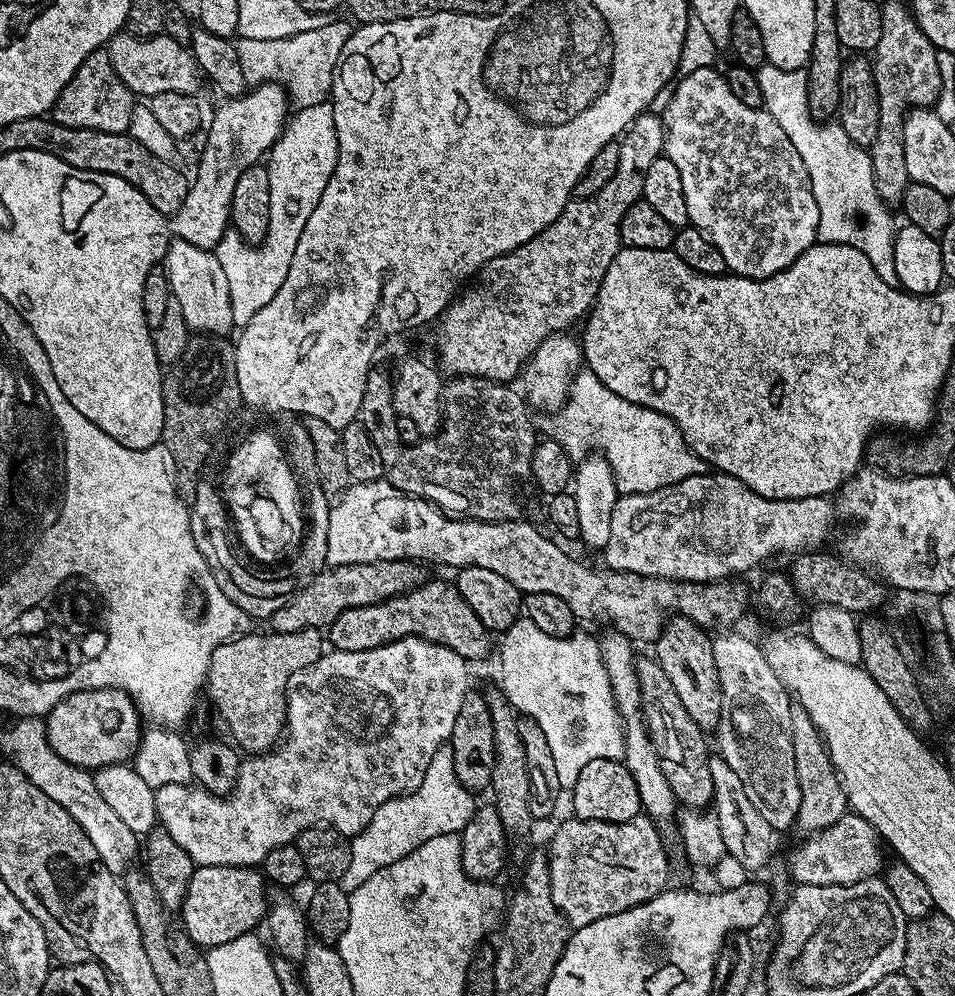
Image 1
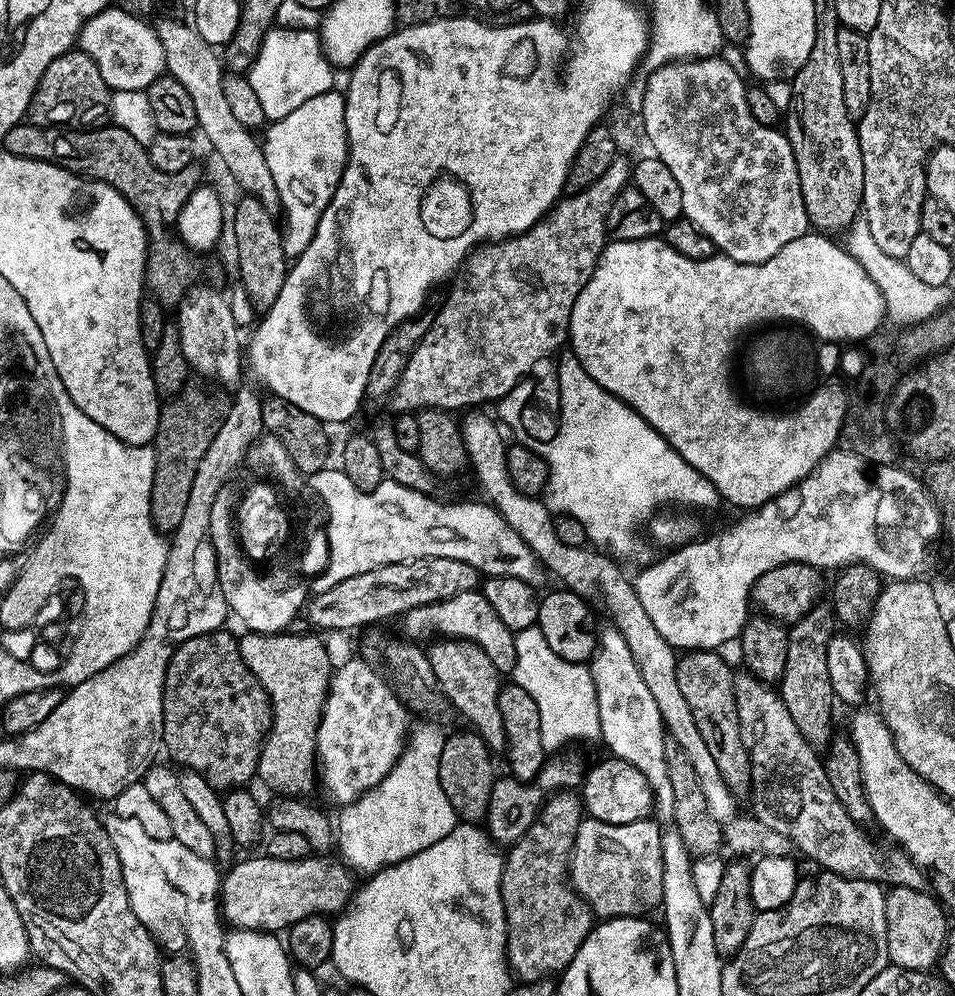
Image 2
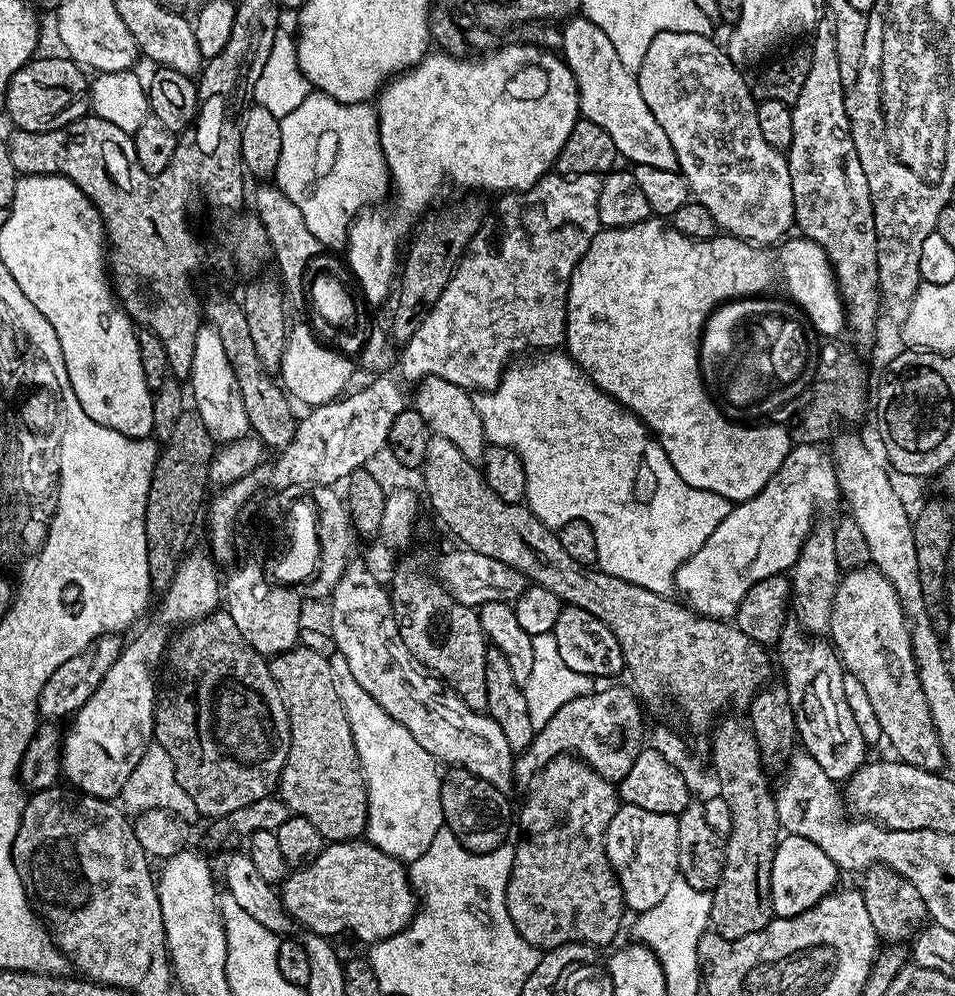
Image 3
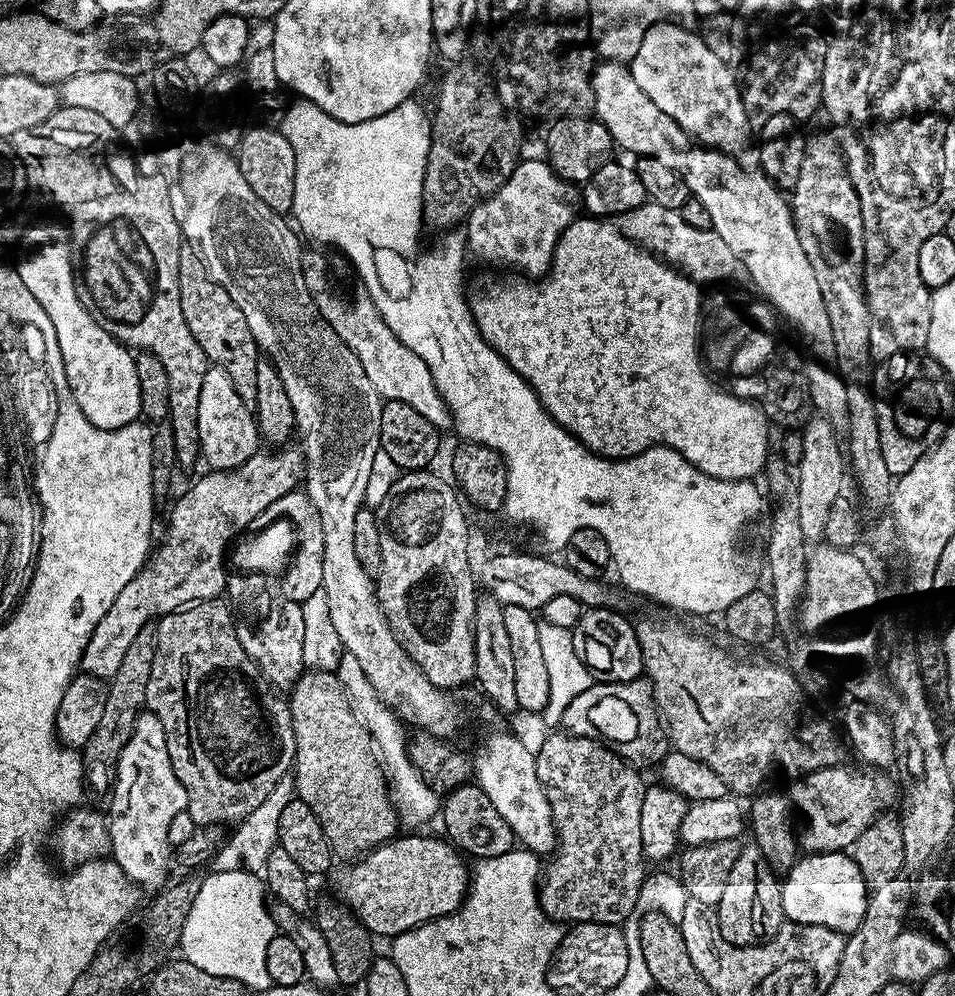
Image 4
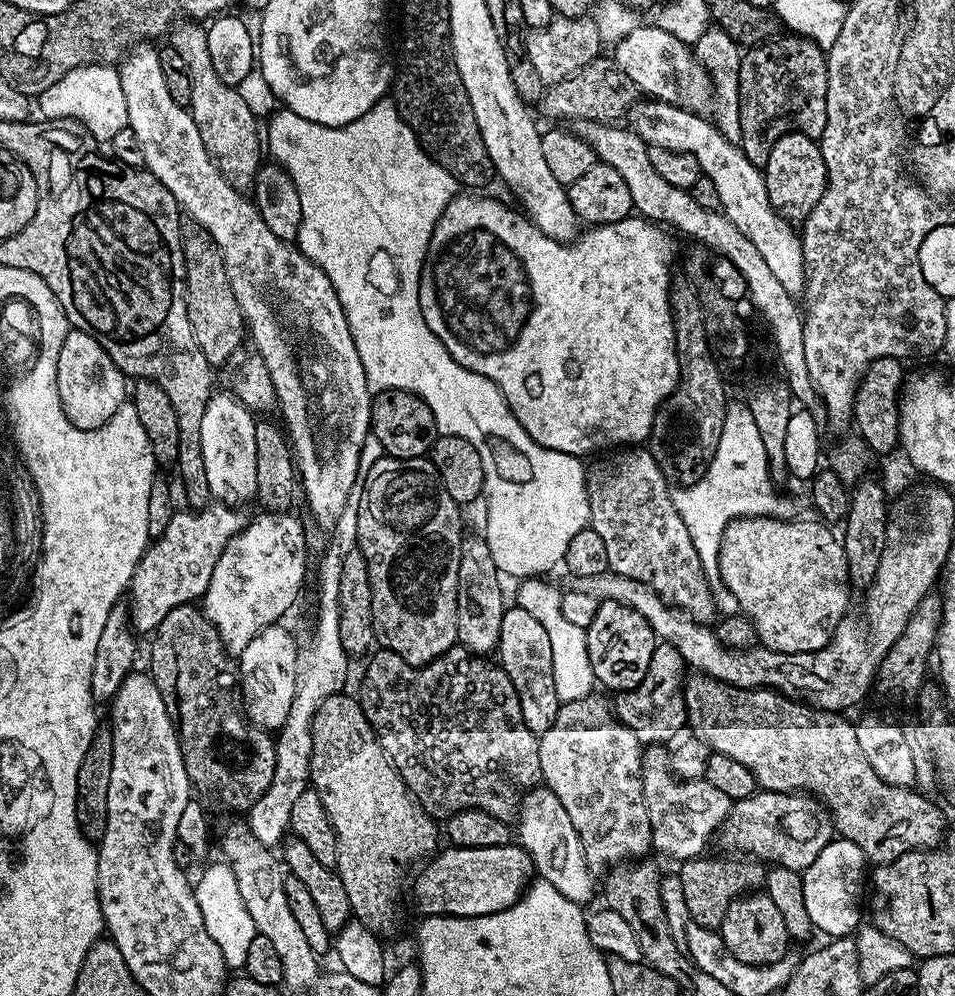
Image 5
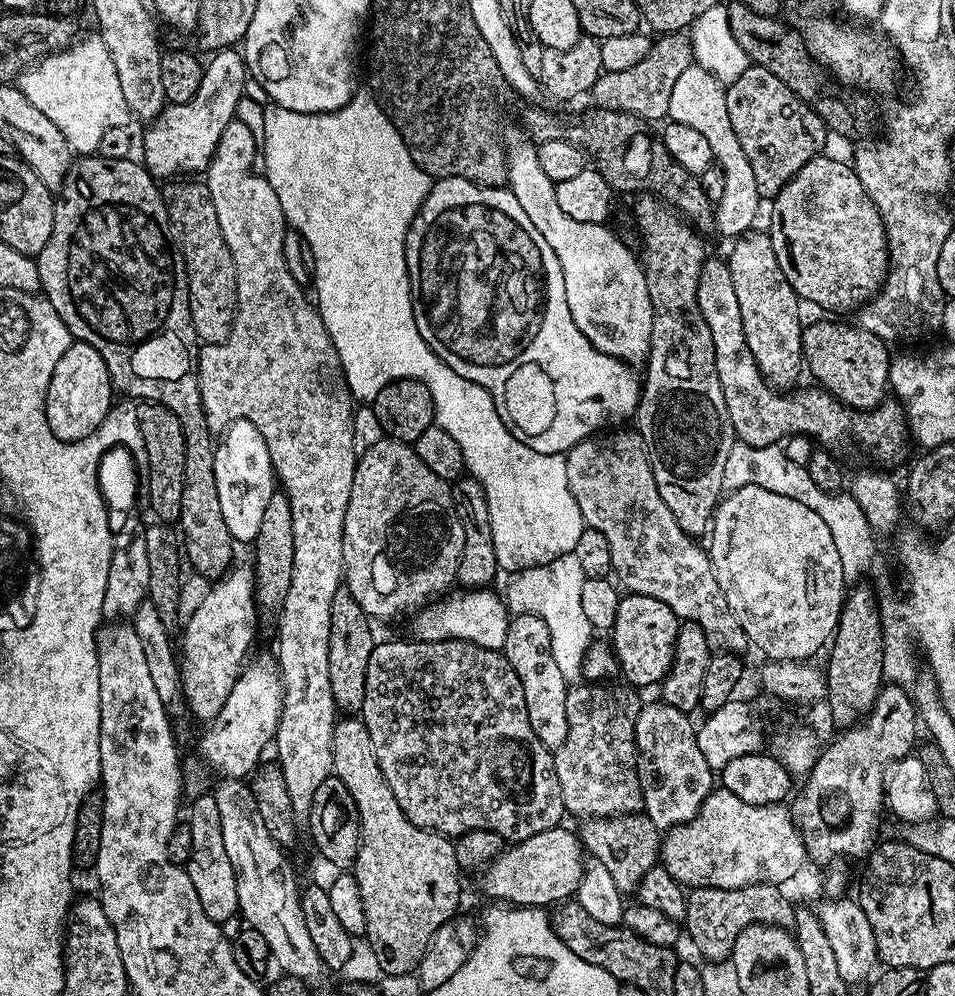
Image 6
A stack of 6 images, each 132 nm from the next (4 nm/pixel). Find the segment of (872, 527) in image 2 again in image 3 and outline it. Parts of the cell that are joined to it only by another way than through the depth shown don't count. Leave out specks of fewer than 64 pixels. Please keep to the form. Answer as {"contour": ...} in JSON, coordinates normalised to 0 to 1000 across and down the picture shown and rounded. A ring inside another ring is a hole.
{"contour":[[[855,447],[830,448],[810,480],[802,484],[797,494],[763,509],[760,520],[752,524],[752,532],[735,544],[735,552],[712,566],[708,573],[707,593],[713,594],[711,597],[715,605],[730,617],[765,623],[781,592],[785,592],[790,584],[829,571],[839,546],[851,532],[850,517],[862,506],[871,506],[880,501],[870,457]]]}

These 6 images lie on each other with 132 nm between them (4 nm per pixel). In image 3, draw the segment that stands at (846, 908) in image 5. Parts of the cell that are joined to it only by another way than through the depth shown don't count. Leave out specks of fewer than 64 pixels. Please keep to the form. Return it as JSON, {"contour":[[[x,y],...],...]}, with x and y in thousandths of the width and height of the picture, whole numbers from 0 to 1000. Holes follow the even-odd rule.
{"contour":[[[818,838],[810,857],[810,869],[806,873],[809,917],[816,922],[827,922],[848,914],[848,910],[876,891],[875,880],[875,867],[869,865],[863,854],[848,845],[848,841]]]}

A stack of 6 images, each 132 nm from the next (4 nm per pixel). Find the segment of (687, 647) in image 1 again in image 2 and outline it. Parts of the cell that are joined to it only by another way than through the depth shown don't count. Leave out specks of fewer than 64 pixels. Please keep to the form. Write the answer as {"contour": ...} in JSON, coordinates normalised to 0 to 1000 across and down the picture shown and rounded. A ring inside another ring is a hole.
{"contour":[[[750,653],[717,654],[708,665],[710,690],[723,708],[723,717],[727,717],[727,726],[739,744],[748,765],[752,765],[752,773],[756,773],[756,781],[760,781],[760,789],[764,789],[771,800],[779,801],[784,798],[787,789],[785,757],[773,725],[771,679],[754,658]]]}

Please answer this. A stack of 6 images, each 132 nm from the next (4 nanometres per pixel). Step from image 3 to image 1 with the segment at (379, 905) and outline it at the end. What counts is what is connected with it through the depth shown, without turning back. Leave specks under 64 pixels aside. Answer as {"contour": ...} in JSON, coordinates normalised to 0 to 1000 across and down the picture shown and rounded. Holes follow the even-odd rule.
{"contour":[[[207,869],[199,882],[199,890],[195,894],[193,909],[186,917],[191,922],[191,931],[194,938],[210,952],[217,954],[232,950],[232,946],[241,946],[250,940],[258,940],[269,935],[274,925],[281,919],[283,896],[279,885],[267,870],[246,871],[245,869]]]}

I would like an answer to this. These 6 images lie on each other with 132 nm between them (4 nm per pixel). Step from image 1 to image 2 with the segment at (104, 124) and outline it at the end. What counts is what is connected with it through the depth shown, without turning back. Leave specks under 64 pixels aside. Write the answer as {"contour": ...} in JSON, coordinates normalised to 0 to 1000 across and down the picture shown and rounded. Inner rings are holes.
{"contour":[[[83,50],[69,52],[48,66],[48,74],[44,74],[36,90],[31,120],[55,131],[62,130],[62,124],[68,124],[66,128],[71,131],[92,131],[104,126],[108,116],[114,115],[117,96],[117,89],[107,78],[103,66],[98,66],[94,54]]]}

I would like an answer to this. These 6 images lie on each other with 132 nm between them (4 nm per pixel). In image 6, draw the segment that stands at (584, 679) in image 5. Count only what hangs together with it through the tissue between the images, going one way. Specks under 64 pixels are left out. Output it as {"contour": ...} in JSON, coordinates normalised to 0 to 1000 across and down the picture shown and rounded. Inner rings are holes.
{"contour":[[[595,554],[568,568],[553,570],[553,576],[547,576],[545,582],[547,604],[557,604],[561,618],[568,620],[568,624],[572,624],[572,633],[576,633],[576,649],[580,665],[584,665],[588,681],[596,685],[608,682],[612,658],[622,643],[622,632],[618,629],[614,615],[609,613],[609,584],[613,580],[603,555]]]}

